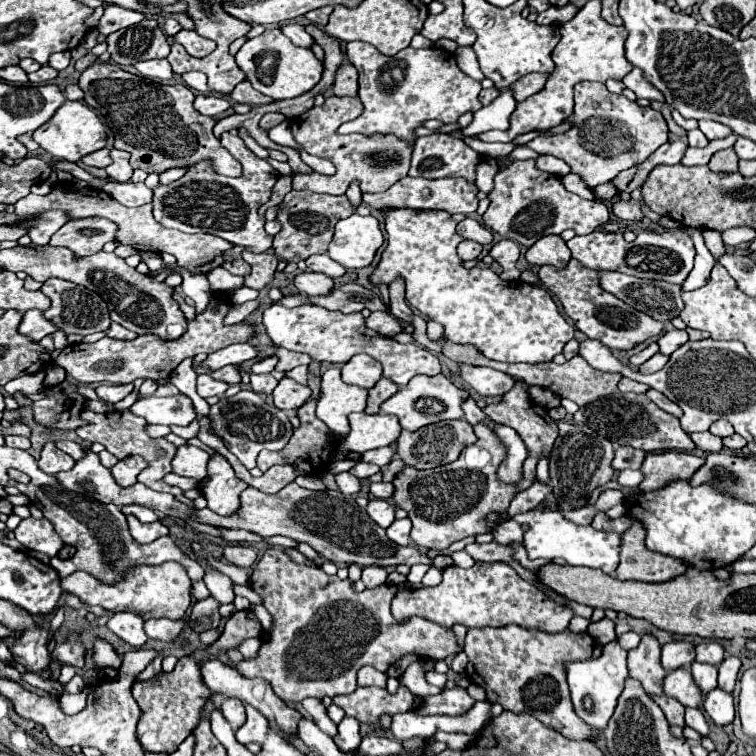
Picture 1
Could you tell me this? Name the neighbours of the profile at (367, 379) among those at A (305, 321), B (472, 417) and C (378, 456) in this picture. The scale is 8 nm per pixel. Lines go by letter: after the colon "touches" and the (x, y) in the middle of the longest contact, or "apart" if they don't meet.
A: touches (372, 357)
B: apart
C: apart

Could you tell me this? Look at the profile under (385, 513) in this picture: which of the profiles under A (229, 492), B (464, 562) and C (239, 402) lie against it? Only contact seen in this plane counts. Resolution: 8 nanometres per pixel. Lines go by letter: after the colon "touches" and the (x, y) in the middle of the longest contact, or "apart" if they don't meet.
A: apart
B: apart
C: apart

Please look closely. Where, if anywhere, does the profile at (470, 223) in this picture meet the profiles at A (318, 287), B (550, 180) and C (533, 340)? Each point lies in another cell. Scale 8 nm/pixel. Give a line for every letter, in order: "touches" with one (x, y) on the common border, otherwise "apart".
A: apart
B: touches (486, 227)
C: touches (459, 233)

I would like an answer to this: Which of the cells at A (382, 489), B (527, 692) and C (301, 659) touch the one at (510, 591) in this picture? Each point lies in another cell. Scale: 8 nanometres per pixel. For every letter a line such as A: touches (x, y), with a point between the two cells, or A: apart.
A: apart
B: touches (521, 626)
C: touches (414, 616)

